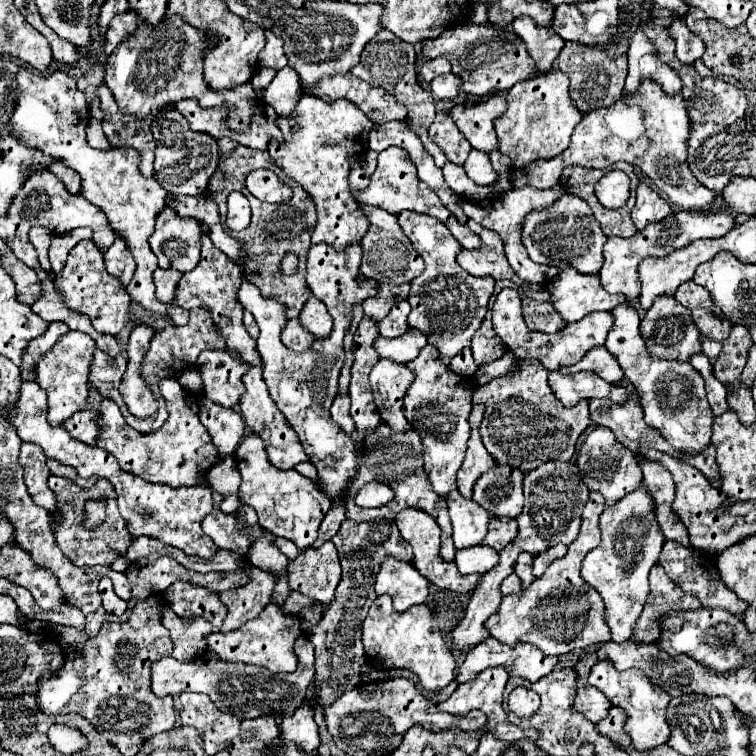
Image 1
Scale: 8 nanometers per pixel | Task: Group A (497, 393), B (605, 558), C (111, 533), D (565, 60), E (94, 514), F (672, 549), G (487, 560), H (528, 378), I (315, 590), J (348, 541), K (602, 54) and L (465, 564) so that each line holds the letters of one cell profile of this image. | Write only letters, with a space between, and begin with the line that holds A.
A H
B
C
D K
E
F
G L
I
J

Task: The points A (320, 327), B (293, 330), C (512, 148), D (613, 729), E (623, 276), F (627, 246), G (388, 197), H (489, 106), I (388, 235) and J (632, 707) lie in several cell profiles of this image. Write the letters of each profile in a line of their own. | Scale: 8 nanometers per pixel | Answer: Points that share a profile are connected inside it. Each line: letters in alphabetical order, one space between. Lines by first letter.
A
B
C
D
E F
G
H
I
J

